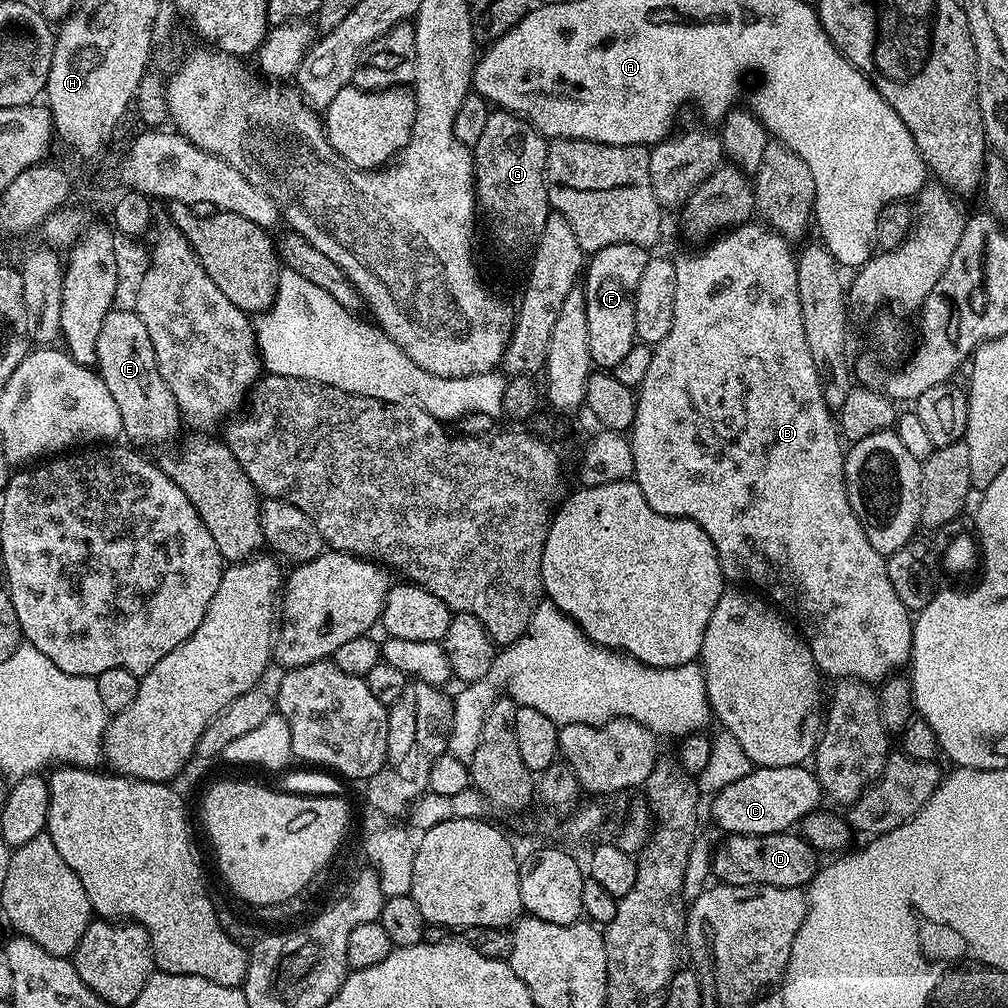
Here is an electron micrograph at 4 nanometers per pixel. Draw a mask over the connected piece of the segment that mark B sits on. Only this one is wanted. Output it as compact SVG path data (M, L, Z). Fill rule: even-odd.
M763 222L738 224L701 248L704 249L697 256L680 256L674 260L676 285L670 334L666 334L666 338L662 338L662 342L652 348L646 378L642 378L635 393L636 414L630 429L634 458L632 476L642 490L646 502L650 502L650 506L658 514L681 516L683 520L692 520L702 526L702 530L706 530L716 547L725 581L737 580L740 583L737 585L740 586L753 584L748 586L753 589L761 588L756 590L761 593L768 592L769 601L775 602L781 609L788 608L787 615L798 625L800 635L812 651L816 667L825 677L862 680L866 684L879 685L893 674L899 673L903 669L900 667L903 664L905 667L911 661L914 616L906 606L902 606L902 598L894 594L887 559L881 552L874 550L874 546L870 546L870 538L866 538L866 530L862 530L862 522L858 522L850 506L844 477L846 448L838 431L837 417L824 397L818 366L814 366L810 346L806 346L806 326L802 326L802 302L798 302L796 256L788 249L791 248L789 241L773 232Z

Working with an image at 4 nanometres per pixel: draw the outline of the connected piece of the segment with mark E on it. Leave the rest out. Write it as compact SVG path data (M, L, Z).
M116 306L106 314L102 331L98 333L95 367L118 405L118 414L122 414L123 435L129 436L133 445L168 444L181 435L178 402L174 402L170 386L166 386L162 374L158 374L158 358L154 358L150 334L140 315L131 307Z

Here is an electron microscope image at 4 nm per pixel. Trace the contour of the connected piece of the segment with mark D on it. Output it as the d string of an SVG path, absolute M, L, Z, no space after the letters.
M795 831L775 832L765 836L725 835L712 854L711 875L730 886L778 886L803 889L818 871L818 853Z

